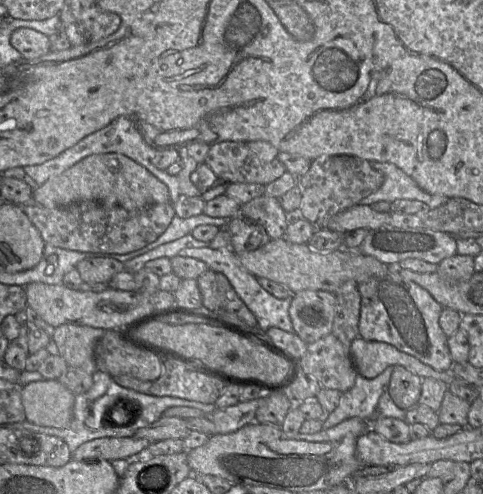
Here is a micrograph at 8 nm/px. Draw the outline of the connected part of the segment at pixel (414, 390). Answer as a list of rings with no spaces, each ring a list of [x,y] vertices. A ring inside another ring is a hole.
[[[395,365],[387,388],[394,403],[408,410],[419,404],[422,378],[401,365]]]

